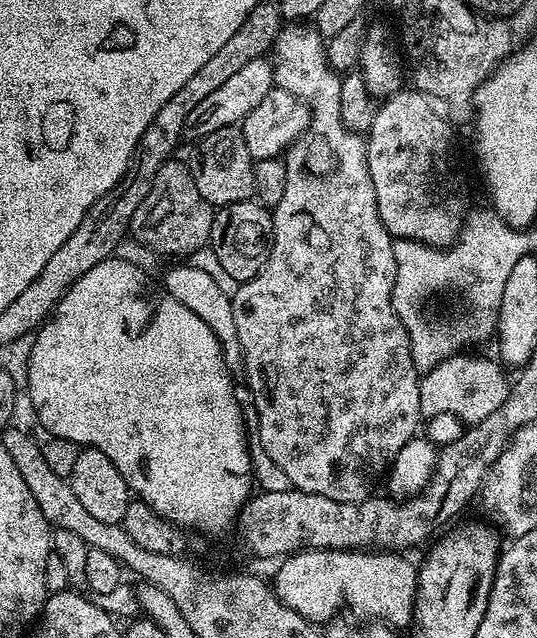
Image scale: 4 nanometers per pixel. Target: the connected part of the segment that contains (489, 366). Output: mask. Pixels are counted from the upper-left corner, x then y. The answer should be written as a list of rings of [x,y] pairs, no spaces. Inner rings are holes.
[[[469,353],[454,354],[427,370],[420,378],[420,407],[423,418],[452,415],[467,426],[485,422],[504,401],[511,388],[503,366],[497,360],[486,357],[472,357]]]

